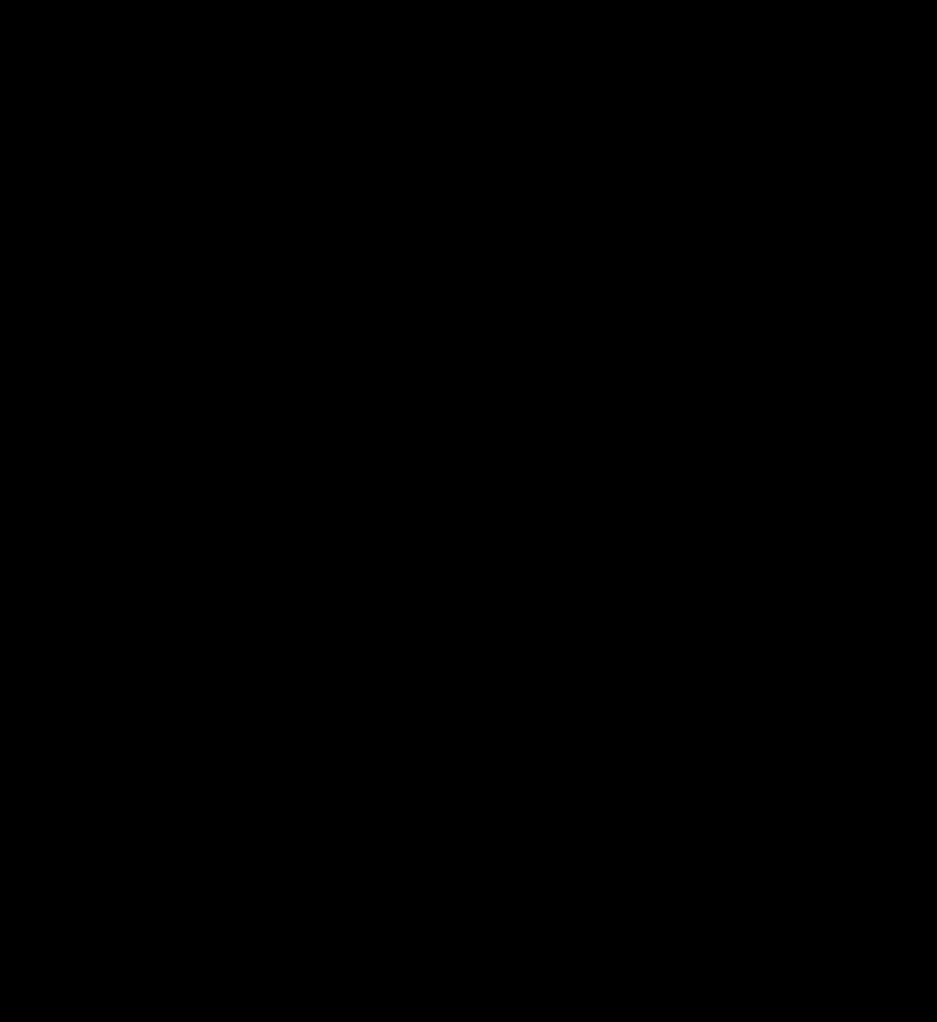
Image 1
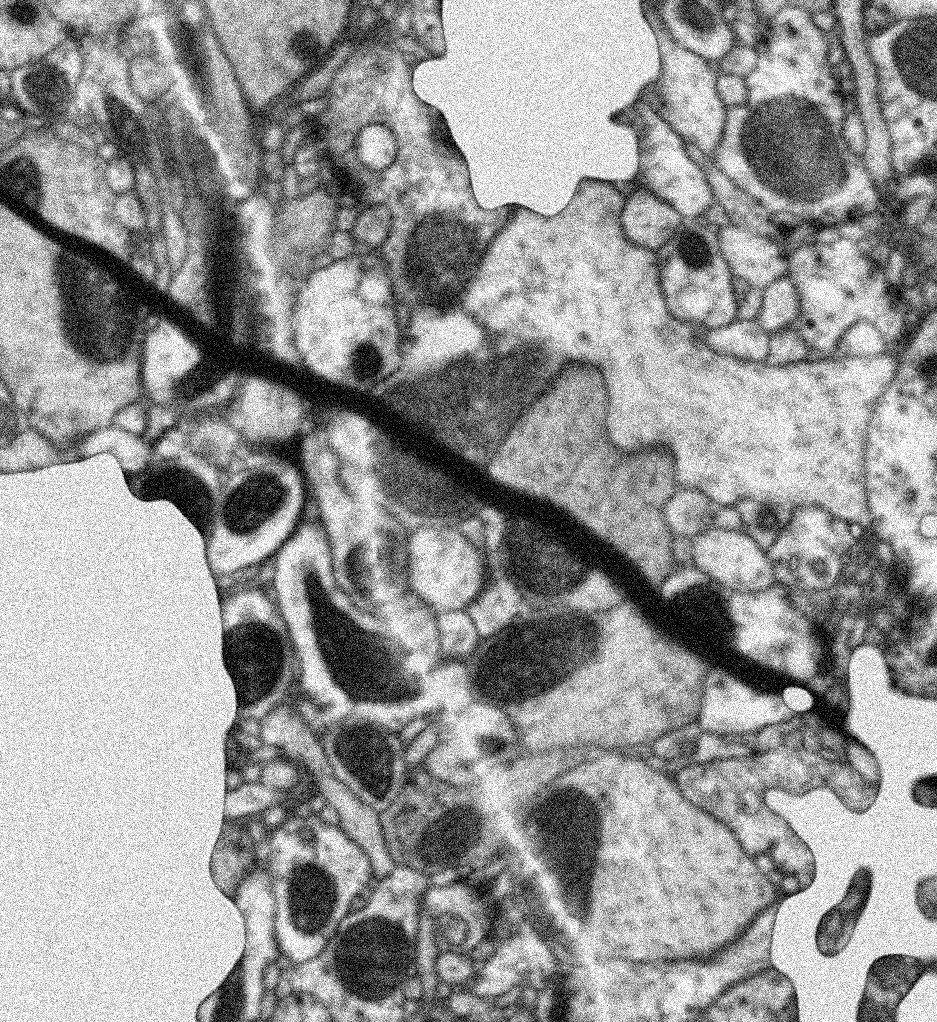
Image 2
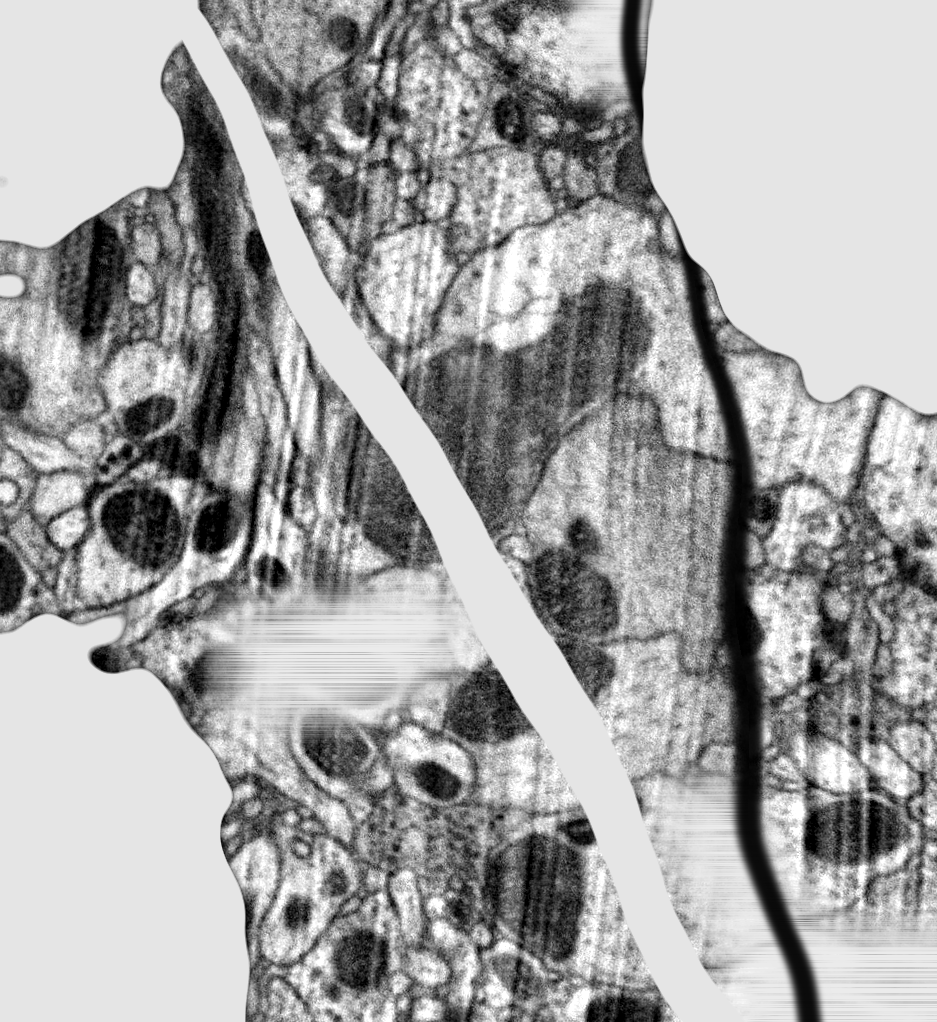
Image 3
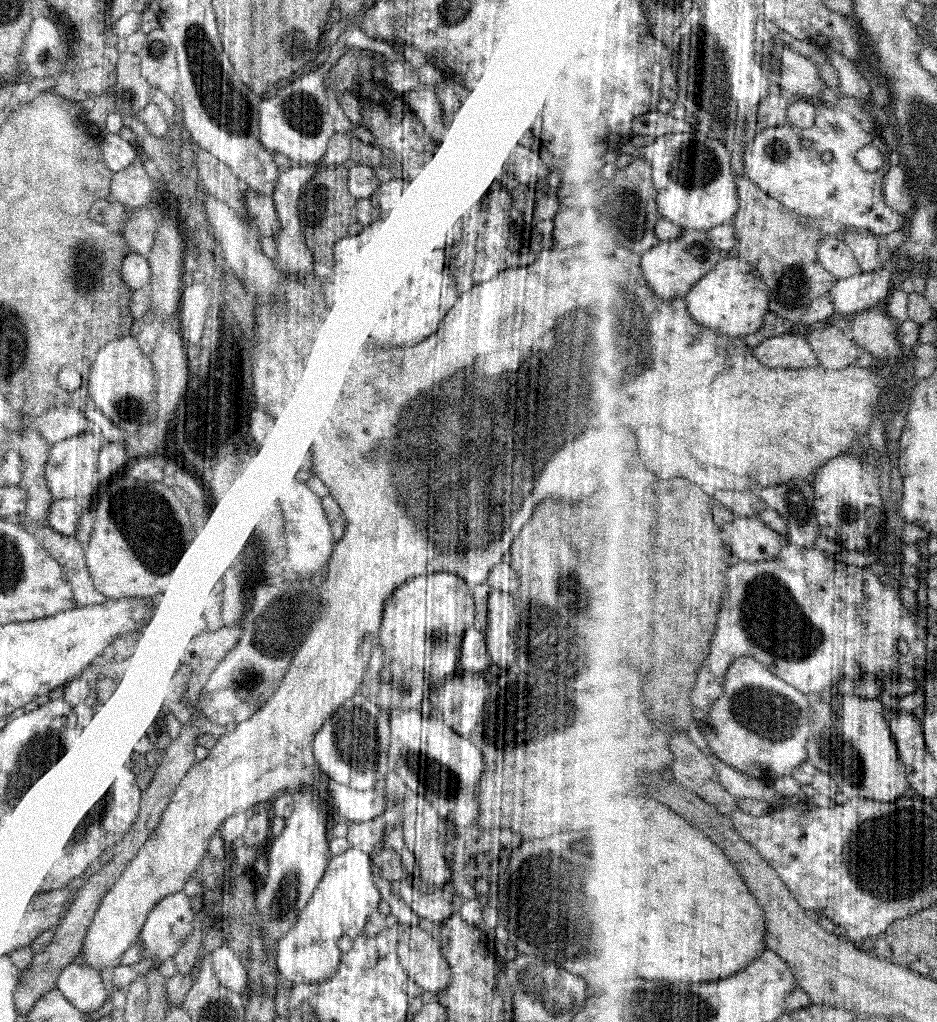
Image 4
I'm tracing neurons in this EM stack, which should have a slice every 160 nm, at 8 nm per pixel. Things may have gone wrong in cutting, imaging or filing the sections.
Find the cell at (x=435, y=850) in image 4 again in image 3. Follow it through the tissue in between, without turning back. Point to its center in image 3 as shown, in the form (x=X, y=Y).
(x=403, y=883)

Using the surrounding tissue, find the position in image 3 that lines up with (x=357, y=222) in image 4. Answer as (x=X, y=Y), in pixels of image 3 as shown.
(x=408, y=217)

